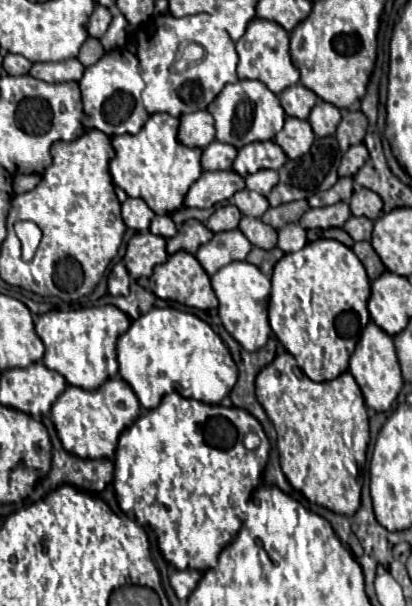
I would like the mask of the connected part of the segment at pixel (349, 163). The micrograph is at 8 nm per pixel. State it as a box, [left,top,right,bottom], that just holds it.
[339,143,369,177]

